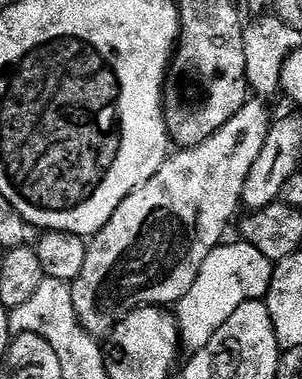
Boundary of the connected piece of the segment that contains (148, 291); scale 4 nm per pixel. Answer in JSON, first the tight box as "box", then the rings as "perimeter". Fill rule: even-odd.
{"box":[71,98,271,337],"perimeter":[[[250,98],[243,105],[243,109],[239,109],[239,113],[235,113],[235,117],[231,117],[231,121],[227,121],[227,125],[223,125],[223,129],[219,129],[214,135],[207,137],[207,141],[170,154],[165,164],[159,169],[159,173],[155,173],[155,177],[151,177],[151,181],[147,181],[143,185],[136,187],[122,201],[119,209],[115,209],[111,221],[107,221],[107,225],[103,225],[103,229],[92,236],[91,242],[87,246],[87,261],[83,261],[83,273],[79,273],[79,277],[73,280],[71,284],[73,288],[73,300],[75,301],[75,313],[79,317],[83,329],[87,329],[87,333],[91,333],[94,337],[107,337],[113,332],[115,325],[124,315],[129,315],[132,311],[140,307],[176,305],[185,296],[187,289],[191,289],[191,285],[195,285],[195,277],[199,277],[199,269],[203,269],[203,261],[207,261],[210,253],[216,247],[221,246],[223,240],[226,238],[225,230],[228,229],[229,222],[232,221],[237,207],[240,208],[242,206],[241,194],[243,193],[243,181],[247,181],[247,173],[251,173],[251,165],[255,165],[255,157],[259,157],[259,153],[263,149],[263,141],[267,141],[271,118],[269,119],[268,109],[261,103],[264,102],[260,98]]]}

